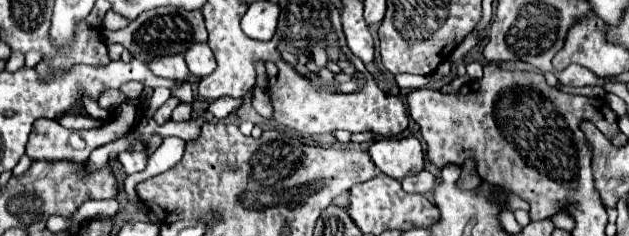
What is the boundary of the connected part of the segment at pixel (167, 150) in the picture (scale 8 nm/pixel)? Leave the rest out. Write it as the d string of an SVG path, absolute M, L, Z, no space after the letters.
M165 137L163 143L153 151L147 163L147 167L139 173L134 173L126 177L125 183L123 183L123 189L125 189L125 193L129 195L131 205L135 205L139 211L145 213L145 206L138 199L135 185L145 179L163 173L163 171L169 169L169 167L173 167L173 165L181 159L181 155L183 155L183 145L185 145L185 141L179 139L179 137Z

